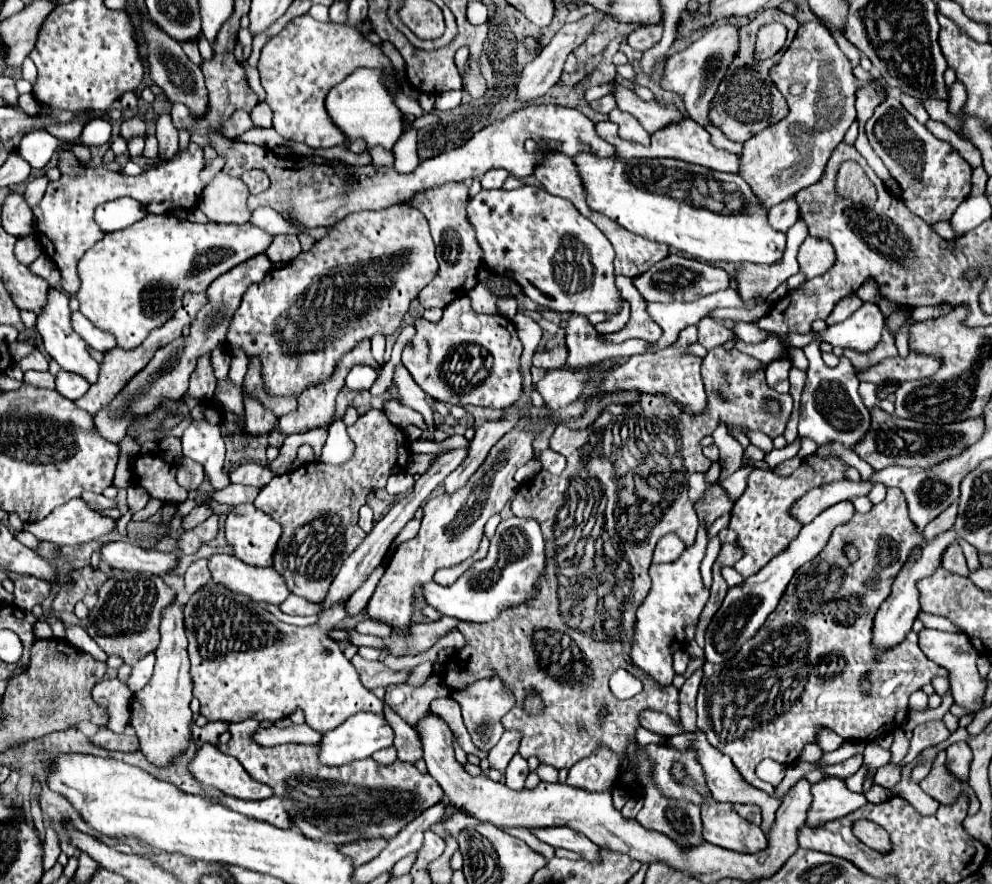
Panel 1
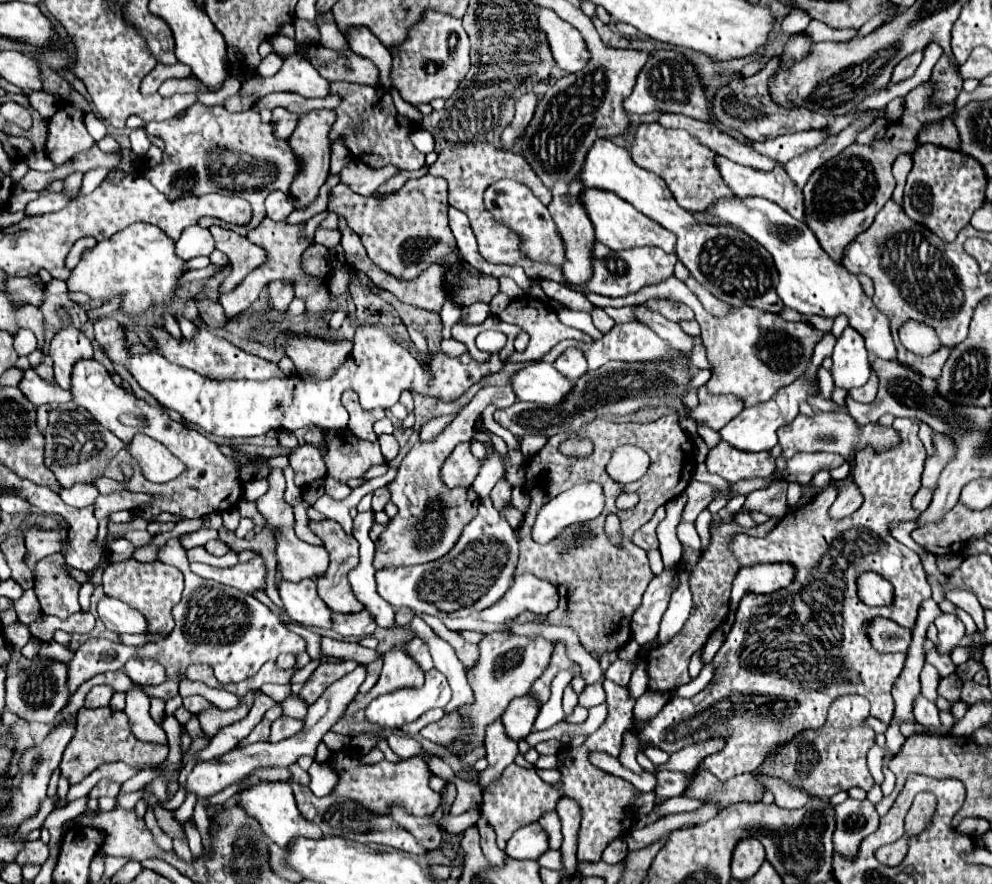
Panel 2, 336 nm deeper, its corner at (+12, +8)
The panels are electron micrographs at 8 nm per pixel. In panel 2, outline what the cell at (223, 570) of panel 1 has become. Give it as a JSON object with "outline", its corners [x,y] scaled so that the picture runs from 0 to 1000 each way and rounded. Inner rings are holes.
{"outline":[[[305,655],[301,660],[283,657],[281,675],[293,702],[303,707],[334,712],[332,707],[334,689],[322,678],[316,655]]]}

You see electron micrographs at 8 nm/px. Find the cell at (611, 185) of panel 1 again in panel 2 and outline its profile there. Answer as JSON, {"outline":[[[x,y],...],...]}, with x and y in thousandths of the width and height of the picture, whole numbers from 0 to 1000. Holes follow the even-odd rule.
{"outline":[[[729,223],[721,225],[713,236],[711,243],[729,250],[731,255],[739,255],[747,259],[751,266],[761,270],[765,277],[769,277],[781,295],[785,320],[783,320],[783,334],[791,343],[791,347],[797,347],[809,356],[830,356],[830,359],[844,359],[854,356],[856,368],[866,374],[872,383],[874,397],[878,406],[902,406],[902,388],[898,383],[894,359],[884,352],[878,343],[878,338],[870,331],[864,313],[856,309],[848,298],[836,293],[828,277],[824,275],[820,261],[801,245],[797,245],[791,236],[787,236],[783,230],[767,225],[767,223]]]}

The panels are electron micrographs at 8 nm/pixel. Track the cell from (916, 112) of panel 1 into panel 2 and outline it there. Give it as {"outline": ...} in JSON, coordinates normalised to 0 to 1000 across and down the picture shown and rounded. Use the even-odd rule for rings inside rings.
{"outline":[[[920,60],[920,62],[912,64],[912,67],[902,76],[900,87],[898,87],[898,94],[906,94],[906,92],[912,92],[912,89],[920,87],[920,83],[922,83],[922,78],[926,76],[928,67],[930,67],[930,60]]]}

